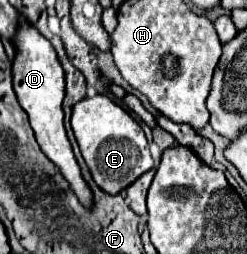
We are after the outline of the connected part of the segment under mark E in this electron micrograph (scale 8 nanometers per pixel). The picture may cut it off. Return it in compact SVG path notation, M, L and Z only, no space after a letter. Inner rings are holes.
M106 95L86 97L72 107L72 131L80 145L82 157L98 183L110 195L120 193L130 183L134 183L142 173L154 167L154 161L148 151L148 141L142 127L132 119L132 115L116 105Z

